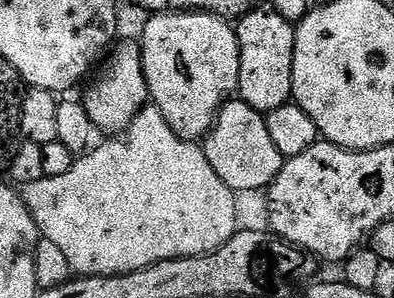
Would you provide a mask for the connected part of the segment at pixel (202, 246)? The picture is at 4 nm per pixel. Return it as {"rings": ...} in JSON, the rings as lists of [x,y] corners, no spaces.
{"rings":[[[153,103],[135,115],[125,132],[106,140],[103,145],[95,144],[89,152],[79,156],[72,171],[41,177],[21,190],[22,201],[28,207],[39,234],[68,258],[71,274],[115,277],[140,271],[161,261],[211,253],[239,232],[239,198],[234,190],[220,179],[220,175],[216,175],[216,171],[212,171],[205,148],[180,139]]]}

